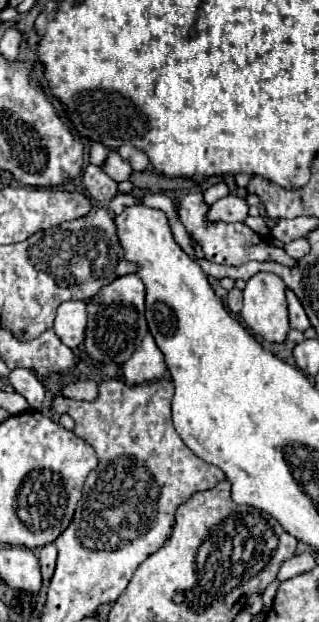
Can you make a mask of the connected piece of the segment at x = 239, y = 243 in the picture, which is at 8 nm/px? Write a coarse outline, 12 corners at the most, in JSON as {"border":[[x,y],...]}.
{"border":[[201,190],[185,194],[179,218],[209,262],[271,260],[297,266],[247,224],[209,222]]}

